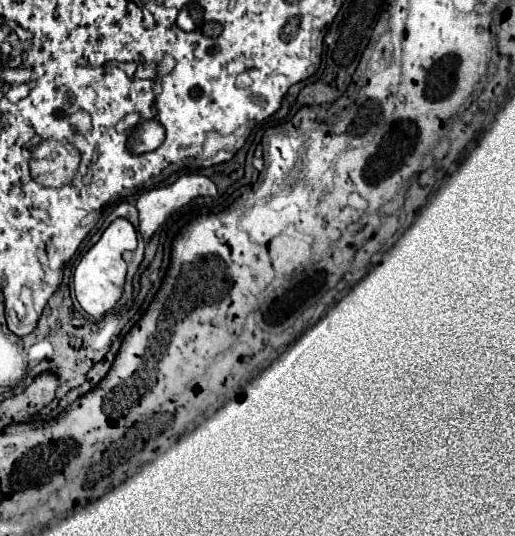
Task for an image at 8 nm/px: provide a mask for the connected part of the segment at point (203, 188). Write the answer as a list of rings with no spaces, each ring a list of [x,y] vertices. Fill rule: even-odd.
[[[186,173],[176,183],[168,187],[156,187],[140,195],[136,207],[140,215],[138,233],[148,243],[156,229],[180,207],[190,203],[202,195],[216,195],[216,185],[200,175],[200,173]]]

